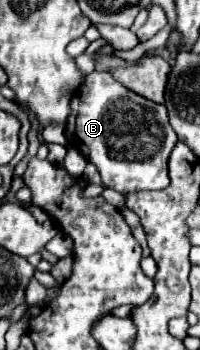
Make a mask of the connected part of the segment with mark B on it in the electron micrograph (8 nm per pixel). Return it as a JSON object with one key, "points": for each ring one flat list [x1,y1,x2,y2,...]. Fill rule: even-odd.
{"points":[[108,72,88,74,86,82,82,82,82,86,74,92,72,114,66,122,66,136,76,148,80,148,84,158,88,158,88,162,92,162,98,168,104,186,114,188,120,194,130,194,138,190,162,190,170,184,168,170,166,170,166,158,170,156,170,150,174,148,178,138,172,126,168,124,166,106,150,102,126,90]]}

